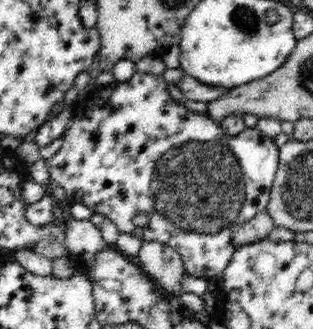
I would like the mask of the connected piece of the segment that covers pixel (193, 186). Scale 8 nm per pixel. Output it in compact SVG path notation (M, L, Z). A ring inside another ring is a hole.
M135 72L133 73L133 76L123 82L115 82L113 86L110 84L107 86L104 86L100 89L97 89L95 92L90 92L84 94L72 107L73 108L73 117L72 122L70 123L69 128L65 131L64 141L62 143L62 146L60 149L49 159L47 160L47 170L49 171L49 177L50 180L54 183L55 187L60 186L62 189L65 189L66 193L66 200L69 203L81 203L82 205L86 205L86 207L89 207L90 209L93 209L95 213L100 213L100 215L108 217L108 219L114 224L116 224L116 227L118 228L119 233L128 233L134 235L136 238L139 238L142 241L156 241L160 242L162 244L169 245L169 247L172 247L180 256L181 261L184 263L186 272L190 276L194 277L203 277L210 279L214 276L216 276L219 273L222 273L226 270L226 267L230 264L232 255L236 251L236 245L232 244L232 235L234 235L234 229L236 229L236 226L244 225L246 221L252 220L252 217L255 215L258 215L258 213L262 213L265 211L266 206L269 202L270 197L270 191L273 184L273 179L275 178L278 166L279 166L279 147L276 146L274 138L268 137L264 135L259 129L254 128L244 128L238 135L235 136L229 136L224 129L220 127L219 123L216 123L216 121L212 119L208 119L208 116L206 116L206 113L204 112L194 112L191 110L188 110L185 106L180 105L174 99L170 97L168 94L168 90L166 89L166 86L168 85L168 82L164 80L164 78L160 75L152 75L144 72ZM138 213L148 213L148 217L150 218L150 223L148 225L144 225L143 227L139 227L134 223L134 217L138 215Z

